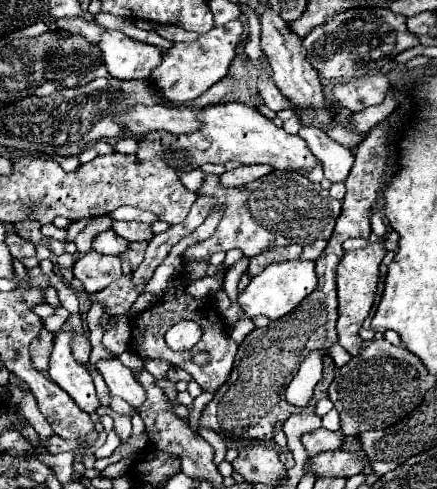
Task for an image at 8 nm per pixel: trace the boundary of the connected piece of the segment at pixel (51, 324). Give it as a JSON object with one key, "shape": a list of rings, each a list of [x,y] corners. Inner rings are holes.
{"shape":[[[60,306],[54,314],[46,319],[42,319],[44,327],[51,333],[55,334],[61,329],[61,326],[68,318],[69,312],[62,306]]]}

